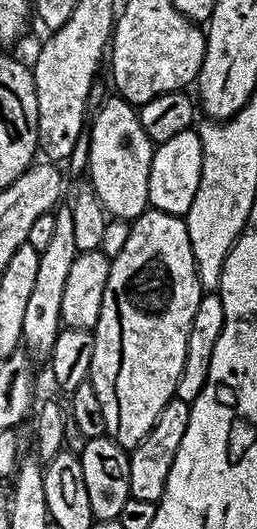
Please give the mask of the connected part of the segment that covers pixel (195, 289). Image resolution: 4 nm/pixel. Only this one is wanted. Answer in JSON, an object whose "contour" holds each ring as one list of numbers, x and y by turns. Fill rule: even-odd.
{"contour":[[147,210,138,218,131,220,130,237,126,237,126,245,122,245,122,253,112,260,110,277,106,281,106,293,102,293,102,313,98,317,98,325,94,329,94,357,88,370,90,382,94,393,98,393,98,401,102,405,102,417,106,417,107,438,114,440,118,445,126,449,138,446,142,437,154,429,154,421,158,421,158,413,166,409,176,393,176,386,182,373,182,365,186,361,186,337,190,333,190,321,194,321,194,313,198,310,198,301,202,294,202,288,198,281,194,253,190,249,190,233,188,224,179,215,162,213,161,211]]}

